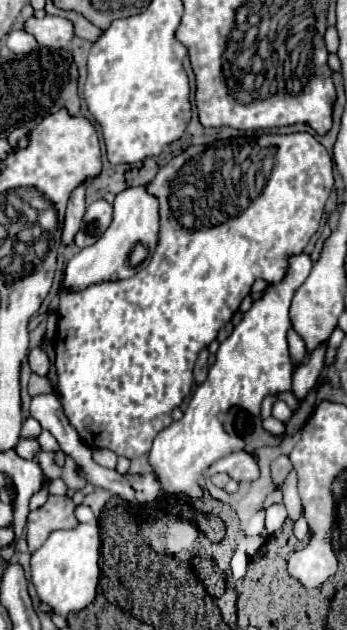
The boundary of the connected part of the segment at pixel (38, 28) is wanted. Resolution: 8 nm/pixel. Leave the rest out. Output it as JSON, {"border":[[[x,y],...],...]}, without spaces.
{"border":[[[44,16],[44,18],[28,18],[26,32],[34,34],[40,46],[66,50],[70,40],[74,38],[74,26],[70,20],[60,16]]]}

